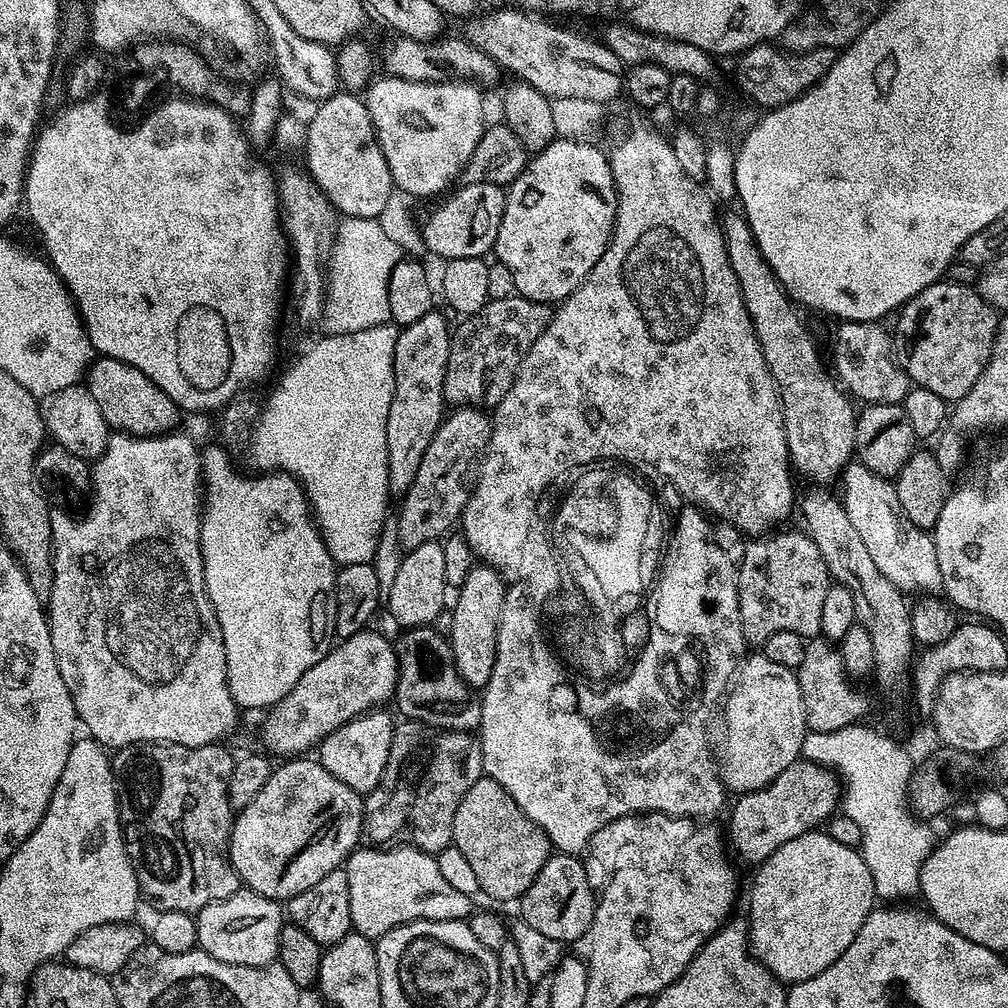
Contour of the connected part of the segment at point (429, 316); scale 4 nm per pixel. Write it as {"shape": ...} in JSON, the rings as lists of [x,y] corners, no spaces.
{"shape":[[[439,311],[428,312],[418,322],[407,325],[397,335],[394,346],[394,394],[390,402],[390,414],[386,418],[386,450],[388,451],[388,491],[393,497],[403,497],[408,487],[414,482],[414,474],[418,474],[418,465],[422,462],[422,454],[426,454],[426,446],[430,446],[430,438],[438,430],[440,421],[446,412],[444,403],[444,379],[448,369],[448,359],[452,353],[452,332],[450,324],[443,320]]]}

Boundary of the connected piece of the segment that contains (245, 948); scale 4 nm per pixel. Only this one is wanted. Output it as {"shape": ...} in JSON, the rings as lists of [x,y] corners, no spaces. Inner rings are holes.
{"shape":[[[241,890],[198,913],[196,939],[203,951],[222,962],[261,968],[263,964],[271,964],[277,959],[278,938],[285,923],[285,913],[277,901],[251,890]]]}

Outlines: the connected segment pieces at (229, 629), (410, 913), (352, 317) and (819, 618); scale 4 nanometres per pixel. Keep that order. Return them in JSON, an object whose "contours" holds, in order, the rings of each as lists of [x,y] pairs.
{"contours":[[[[205,447],[202,452],[202,488],[206,493],[206,503],[203,505],[200,521],[200,549],[204,559],[204,588],[208,591],[208,597],[212,608],[216,611],[216,617],[222,630],[222,642],[226,650],[226,674],[234,702],[241,709],[264,708],[263,710],[268,710],[282,698],[286,698],[286,694],[290,694],[290,690],[294,690],[296,683],[316,664],[318,656],[324,655],[330,650],[328,632],[330,636],[330,629],[334,624],[332,611],[338,565],[328,552],[328,547],[324,544],[324,537],[320,535],[320,529],[304,526],[304,520],[296,520],[296,512],[288,512],[286,474],[239,476],[234,469],[228,468],[231,466],[232,460],[223,452],[225,449],[220,448],[207,449]]],[[[364,846],[348,857],[346,871],[350,882],[352,927],[373,942],[390,930],[403,924],[412,924],[415,920],[464,920],[474,911],[473,897],[454,890],[454,886],[449,886],[446,878],[442,878],[435,855],[420,852],[416,848],[388,846],[381,850],[376,846]]],[[[343,217],[336,225],[332,247],[330,249],[330,263],[326,268],[326,295],[322,313],[323,331],[329,336],[342,334],[358,334],[358,330],[370,330],[374,326],[382,326],[391,321],[390,274],[394,266],[402,259],[402,251],[393,239],[389,238],[377,219]]],[[[784,530],[749,539],[740,564],[738,560],[736,593],[744,639],[749,645],[764,645],[766,638],[778,634],[778,630],[790,630],[790,634],[805,638],[819,637],[826,619],[823,602],[830,575],[818,546],[807,531],[780,531]]]]}

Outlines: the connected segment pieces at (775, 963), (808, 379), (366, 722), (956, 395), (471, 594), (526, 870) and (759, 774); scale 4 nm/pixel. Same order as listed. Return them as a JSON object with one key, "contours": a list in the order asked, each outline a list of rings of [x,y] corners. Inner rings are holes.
{"contours":[[[[813,830],[778,846],[770,858],[755,869],[756,877],[752,880],[752,893],[748,896],[748,943],[752,949],[753,956],[760,963],[776,975],[777,980],[785,985],[791,986],[814,978],[822,974],[854,942],[858,930],[866,922],[866,918],[874,911],[874,905],[878,897],[874,890],[874,878],[870,878],[870,870],[866,866],[863,855],[856,854],[852,860],[852,908],[840,904],[836,908],[836,895],[840,892],[840,880],[832,876],[832,867],[836,859],[842,854],[837,847],[834,838],[828,836],[827,831]]],[[[739,211],[728,212],[725,216],[723,213],[722,227],[730,266],[738,278],[746,310],[754,322],[756,337],[780,395],[791,467],[799,475],[801,472],[806,479],[812,480],[808,482],[813,485],[827,485],[827,480],[835,481],[853,459],[857,409],[852,409],[849,393],[837,383],[833,373],[824,369],[820,352],[796,313],[797,305],[777,282],[766,258],[762,258],[748,219]]],[[[373,710],[362,716],[355,716],[353,720],[320,741],[319,762],[326,770],[330,770],[330,774],[334,774],[334,778],[338,778],[338,782],[346,782],[346,786],[361,794],[370,793],[378,787],[386,770],[393,731],[394,720],[391,720],[384,710]]],[[[944,283],[926,286],[926,290],[907,300],[903,308],[899,309],[895,317],[894,345],[896,360],[915,387],[925,388],[938,394],[938,398],[955,402],[965,396],[974,382],[978,382],[982,370],[988,365],[988,359],[992,357],[992,347],[998,331],[998,312],[975,287]]],[[[483,562],[477,563],[470,570],[470,574],[466,574],[466,582],[462,582],[462,586],[455,593],[456,605],[451,605],[450,608],[452,613],[450,643],[456,669],[462,679],[476,690],[483,689],[484,685],[490,682],[490,674],[494,670],[498,626],[506,603],[504,584],[505,577],[495,568],[490,568]]],[[[485,775],[481,776],[478,782],[474,782],[474,786],[470,786],[470,790],[466,790],[466,798],[462,798],[462,802],[454,814],[452,844],[458,850],[462,850],[462,855],[469,860],[470,867],[474,869],[474,875],[478,878],[480,892],[488,895],[492,900],[519,901],[524,892],[530,890],[530,882],[534,882],[534,878],[538,878],[538,870],[542,870],[542,866],[546,866],[550,855],[550,845],[546,833],[534,821],[526,818],[526,814],[520,809],[518,802],[514,802],[514,798],[510,798],[510,794],[506,794],[506,790],[502,790],[502,786],[498,786],[498,782],[494,782]]],[[[762,654],[749,655],[743,661],[738,672],[740,687],[733,687],[727,693],[728,704],[728,741],[718,748],[718,767],[720,778],[729,793],[743,794],[764,788],[782,770],[801,759],[804,751],[804,737],[806,735],[806,710],[802,706],[802,690],[798,686],[798,678],[793,669],[778,666],[770,662]]]]}

